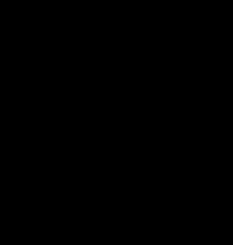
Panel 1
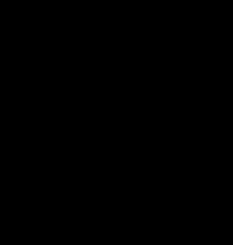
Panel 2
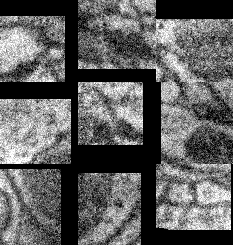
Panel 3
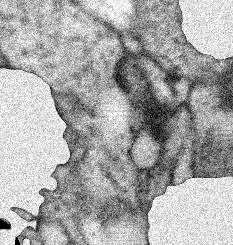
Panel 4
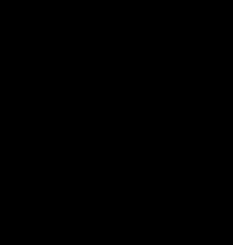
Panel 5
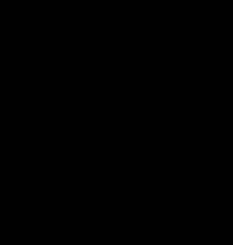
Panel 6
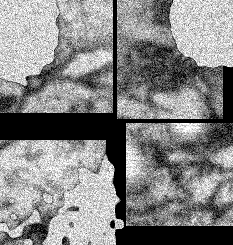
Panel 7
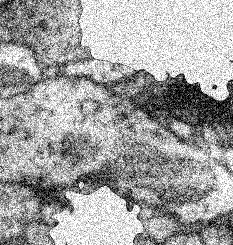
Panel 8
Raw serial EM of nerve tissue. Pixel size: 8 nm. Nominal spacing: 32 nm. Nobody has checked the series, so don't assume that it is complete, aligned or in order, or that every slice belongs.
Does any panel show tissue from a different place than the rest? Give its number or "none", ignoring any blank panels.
none

